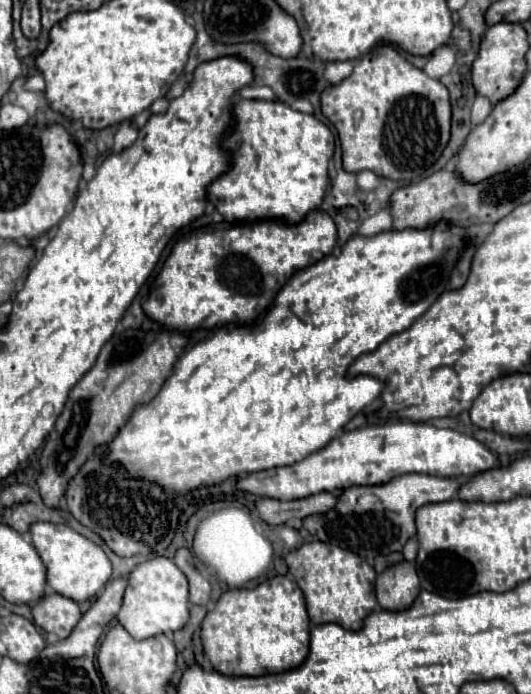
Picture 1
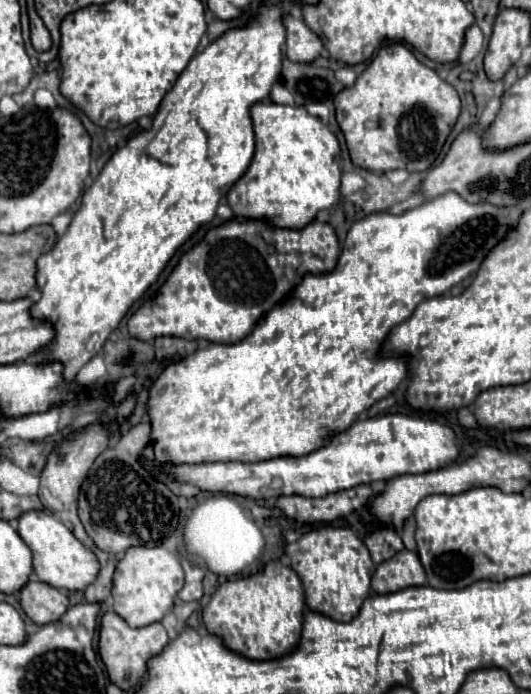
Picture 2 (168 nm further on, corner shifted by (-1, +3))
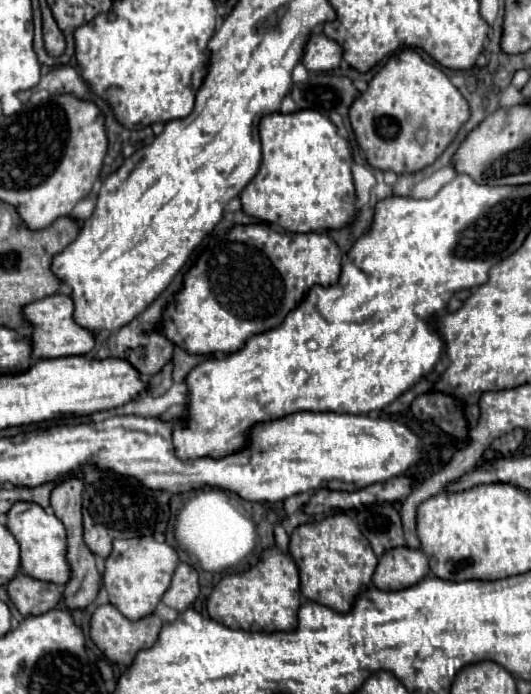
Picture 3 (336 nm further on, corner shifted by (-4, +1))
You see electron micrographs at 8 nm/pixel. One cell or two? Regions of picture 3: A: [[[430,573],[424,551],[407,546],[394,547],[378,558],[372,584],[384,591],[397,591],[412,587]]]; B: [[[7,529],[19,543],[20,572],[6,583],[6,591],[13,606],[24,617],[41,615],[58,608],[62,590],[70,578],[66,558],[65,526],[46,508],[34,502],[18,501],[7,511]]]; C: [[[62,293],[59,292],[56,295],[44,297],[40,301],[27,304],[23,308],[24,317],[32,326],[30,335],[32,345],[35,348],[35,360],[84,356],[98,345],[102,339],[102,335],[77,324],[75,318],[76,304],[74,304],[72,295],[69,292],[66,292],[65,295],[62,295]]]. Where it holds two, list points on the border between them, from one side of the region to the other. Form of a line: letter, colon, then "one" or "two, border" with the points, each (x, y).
A: one
B: two, border (20, 572), (40, 580), (55, 582), (60, 587)
C: one

